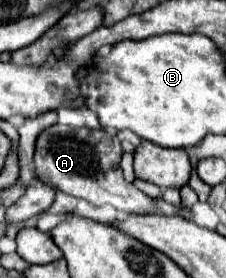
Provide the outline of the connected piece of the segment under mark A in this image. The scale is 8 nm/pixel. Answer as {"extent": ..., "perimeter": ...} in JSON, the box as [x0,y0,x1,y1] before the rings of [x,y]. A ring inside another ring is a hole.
{"extent":[34,124,174,214],"perimeter":[[[52,124],[42,130],[36,140],[34,164],[38,180],[56,186],[56,190],[66,192],[76,198],[84,198],[96,206],[110,204],[124,212],[148,214],[162,212],[170,214],[174,208],[164,200],[152,200],[142,194],[136,186],[128,184],[120,168],[122,146],[114,130],[90,130],[90,128],[72,128],[64,124]]]}

